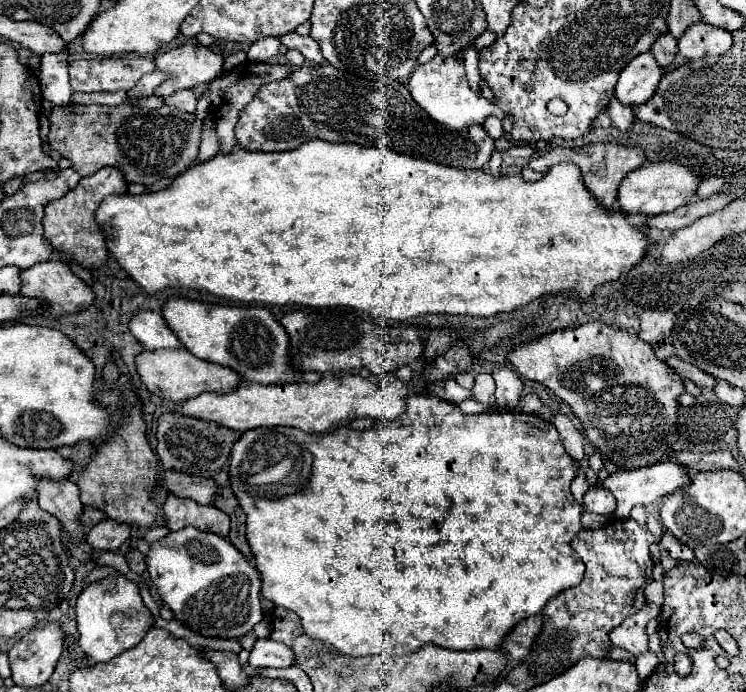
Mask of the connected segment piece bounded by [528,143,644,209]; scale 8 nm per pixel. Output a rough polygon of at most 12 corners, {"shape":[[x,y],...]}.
{"shape":[[590,143],[556,147],[528,167],[548,173],[560,161],[578,165],[602,207],[616,203],[624,169],[644,163],[640,147]]}

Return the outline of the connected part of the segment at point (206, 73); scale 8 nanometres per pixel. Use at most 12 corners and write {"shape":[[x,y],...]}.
{"shape":[[198,43],[160,53],[170,77],[154,91],[168,97],[210,83],[222,57]]}

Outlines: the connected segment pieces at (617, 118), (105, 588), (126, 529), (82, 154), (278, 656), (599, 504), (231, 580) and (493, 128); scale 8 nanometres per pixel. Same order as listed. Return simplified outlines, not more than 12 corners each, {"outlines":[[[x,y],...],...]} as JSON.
{"outlines":[[[616,99],[606,111],[620,131],[630,131],[636,121],[634,109]],[[114,573],[78,597],[82,651],[106,663],[152,629],[138,585]],[[100,521],[86,535],[92,549],[116,551],[130,525]],[[168,105],[52,107],[50,147],[82,177],[152,185],[198,157],[204,125]],[[266,637],[256,639],[252,667],[290,667],[292,649]],[[592,485],[584,495],[584,509],[610,515],[616,499],[606,487]],[[182,527],[150,545],[162,601],[200,635],[264,617],[260,573],[226,537]],[[490,115],[484,121],[484,129],[496,141],[504,135],[502,123],[498,117]]]}

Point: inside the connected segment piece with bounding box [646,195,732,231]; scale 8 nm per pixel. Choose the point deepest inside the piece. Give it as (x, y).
(683, 216)

